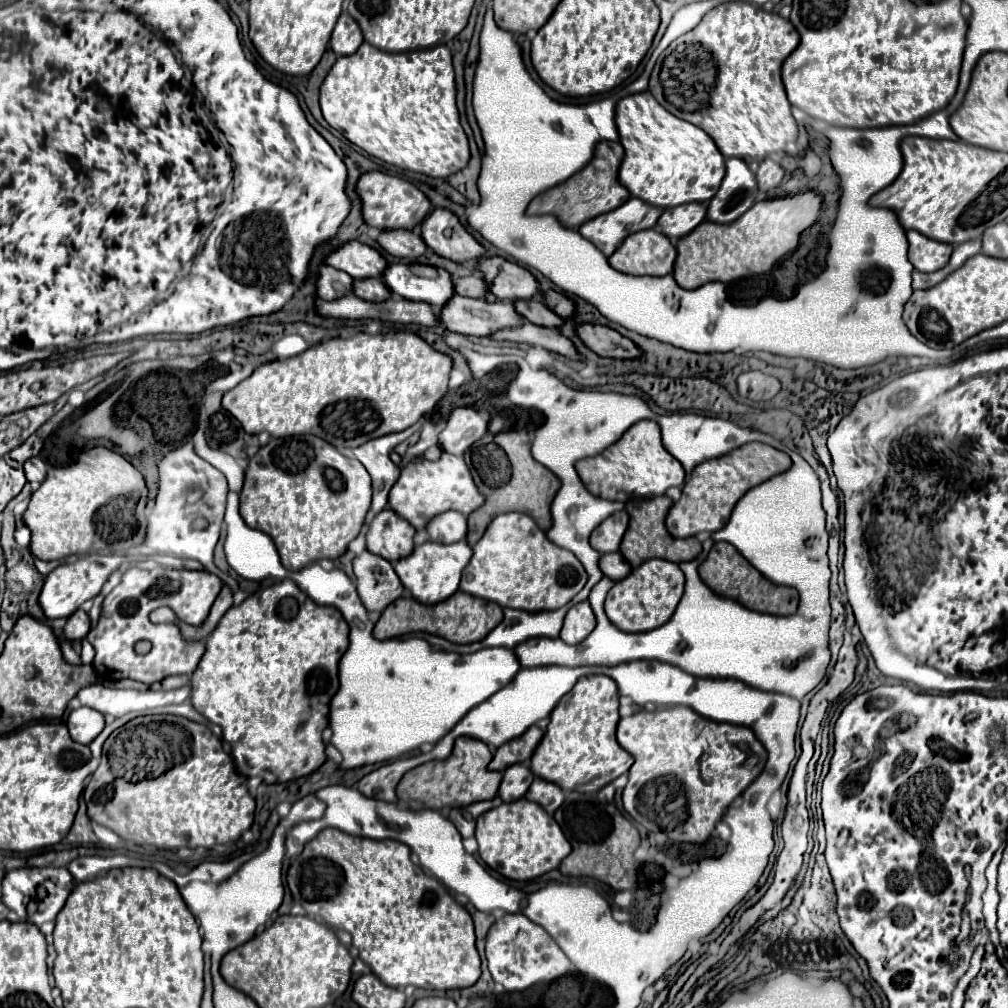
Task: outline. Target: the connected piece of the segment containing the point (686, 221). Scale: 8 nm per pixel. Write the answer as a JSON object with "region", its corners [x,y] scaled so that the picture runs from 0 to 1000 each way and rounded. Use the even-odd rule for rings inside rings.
{"region":[[[687,200],[659,208],[659,212],[653,218],[653,224],[663,236],[674,238],[677,234],[685,232],[698,216],[700,216],[700,202]]]}

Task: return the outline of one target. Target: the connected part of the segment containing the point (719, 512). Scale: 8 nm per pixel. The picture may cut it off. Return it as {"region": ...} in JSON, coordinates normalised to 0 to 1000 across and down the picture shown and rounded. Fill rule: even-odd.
{"region":[[[746,438],[730,444],[728,448],[714,452],[712,456],[700,456],[688,464],[687,474],[677,486],[677,494],[669,498],[663,508],[661,524],[669,534],[690,532],[692,528],[712,528],[720,522],[730,498],[748,482],[760,478],[762,474],[780,468],[786,456],[780,448],[770,446],[756,438]]]}

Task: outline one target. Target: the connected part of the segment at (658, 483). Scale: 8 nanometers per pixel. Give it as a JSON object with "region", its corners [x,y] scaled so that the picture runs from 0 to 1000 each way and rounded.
{"region":[[[635,417],[625,427],[619,429],[619,433],[601,444],[597,450],[579,454],[571,460],[571,466],[579,478],[579,482],[599,496],[615,496],[623,498],[627,494],[645,494],[645,492],[657,492],[667,482],[679,480],[679,462],[659,444],[655,437],[655,425],[647,417]]]}

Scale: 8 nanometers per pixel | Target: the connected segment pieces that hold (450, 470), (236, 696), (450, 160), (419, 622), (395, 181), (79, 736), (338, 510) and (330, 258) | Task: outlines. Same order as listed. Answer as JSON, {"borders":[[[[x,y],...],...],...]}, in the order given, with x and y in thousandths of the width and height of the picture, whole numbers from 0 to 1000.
{"borders":[[[[438,448],[438,452],[433,458],[415,456],[415,458],[403,460],[399,464],[399,470],[397,470],[395,478],[387,486],[385,500],[395,512],[405,516],[413,526],[421,526],[423,520],[431,512],[435,512],[438,508],[444,508],[444,506],[454,506],[454,508],[464,512],[470,506],[474,506],[480,500],[480,496],[482,494],[476,490],[474,482],[470,480],[468,468],[462,462],[460,454]]],[[[280,575],[256,589],[250,589],[244,593],[238,601],[230,601],[214,621],[214,625],[204,635],[204,647],[196,659],[196,665],[190,669],[190,700],[206,712],[210,718],[216,718],[220,722],[222,734],[230,740],[230,750],[234,756],[234,764],[242,770],[258,770],[264,778],[276,778],[276,776],[288,776],[300,770],[306,770],[313,766],[323,756],[323,738],[319,734],[319,726],[325,722],[325,708],[327,708],[327,694],[335,687],[335,657],[339,649],[345,643],[345,619],[341,611],[329,603],[329,601],[317,601],[310,597],[290,575]]],[[[361,42],[351,54],[337,56],[325,71],[317,87],[317,105],[323,121],[337,129],[349,143],[363,149],[385,163],[401,169],[417,171],[429,177],[444,177],[446,173],[462,167],[466,159],[466,143],[456,123],[452,105],[452,75],[448,54],[442,46],[413,50],[413,52],[377,52]]],[[[454,585],[444,595],[429,599],[429,601],[417,599],[411,593],[395,593],[395,597],[389,597],[379,607],[377,615],[371,621],[371,631],[375,635],[385,635],[399,629],[407,629],[407,627],[425,627],[452,639],[466,639],[466,637],[478,635],[486,625],[490,625],[490,621],[494,621],[494,617],[498,617],[498,603],[494,599]]],[[[367,169],[361,171],[355,181],[353,181],[353,192],[359,200],[359,214],[361,220],[369,226],[375,228],[385,228],[385,226],[413,226],[419,216],[423,216],[423,212],[429,208],[429,202],[425,200],[425,196],[407,181],[395,177],[395,175],[387,175],[375,169]]],[[[83,700],[71,704],[67,712],[69,730],[73,732],[73,736],[81,736],[81,738],[89,738],[103,724],[103,720],[105,720],[103,710],[97,704],[89,704]]],[[[288,433],[268,437],[248,454],[238,490],[238,510],[248,524],[256,524],[272,536],[282,563],[300,565],[319,554],[337,554],[355,532],[367,498],[369,476],[355,456],[339,452],[329,440],[315,433]]],[[[353,238],[329,248],[321,256],[321,262],[347,272],[349,276],[377,276],[381,266],[385,264],[375,248]]]]}

